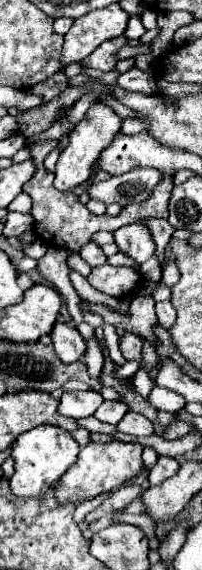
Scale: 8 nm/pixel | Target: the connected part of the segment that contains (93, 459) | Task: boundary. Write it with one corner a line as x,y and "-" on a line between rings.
90,442
86,448
80,450
78,462
66,470
66,474
56,482
54,486
54,498
58,504
74,504
80,506
86,500
92,500
100,494
112,492
116,486
124,484
126,480
134,478
142,472
142,450
144,446
140,442

